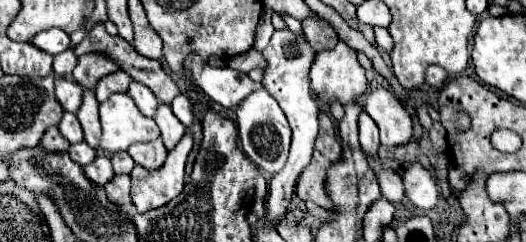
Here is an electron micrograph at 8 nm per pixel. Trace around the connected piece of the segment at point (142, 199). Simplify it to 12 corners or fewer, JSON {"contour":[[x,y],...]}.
{"contour":[[192,132],[158,170],[134,166],[138,212],[164,206],[184,190]]}

